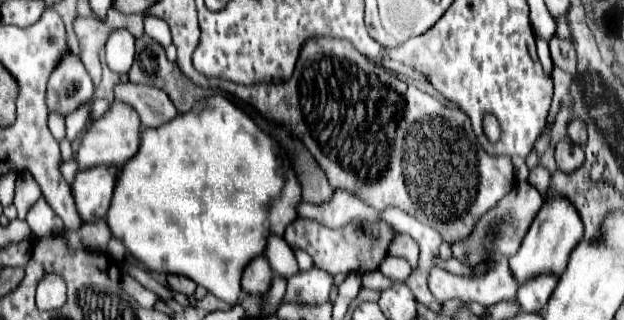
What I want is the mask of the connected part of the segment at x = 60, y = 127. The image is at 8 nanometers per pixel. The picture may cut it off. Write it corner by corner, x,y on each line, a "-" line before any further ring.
49,116
49,130
57,142
65,138
65,120
59,120
59,116

